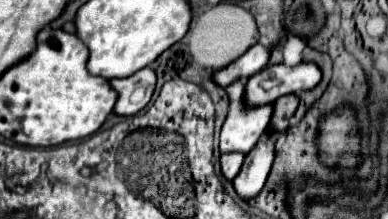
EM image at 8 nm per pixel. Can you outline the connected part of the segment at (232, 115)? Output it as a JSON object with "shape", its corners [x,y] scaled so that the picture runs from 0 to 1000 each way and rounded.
{"shape":[[[613,356],[582,402],[593,493],[567,603],[567,694],[639,703],[696,566],[706,475],[639,493],[629,475],[629,393],[634,374]]]}

